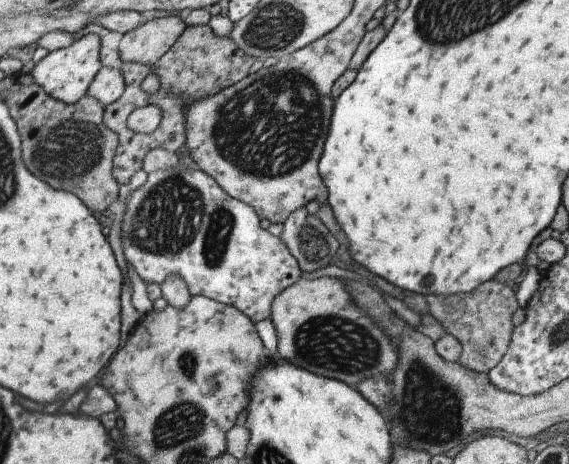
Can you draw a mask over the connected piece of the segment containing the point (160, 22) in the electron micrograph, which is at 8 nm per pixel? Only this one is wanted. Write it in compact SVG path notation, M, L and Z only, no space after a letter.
M166 16L138 25L123 34L119 55L124 63L152 66L178 40L186 25L178 16Z

